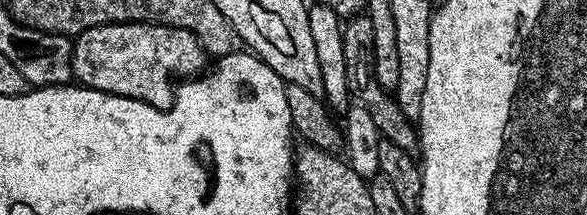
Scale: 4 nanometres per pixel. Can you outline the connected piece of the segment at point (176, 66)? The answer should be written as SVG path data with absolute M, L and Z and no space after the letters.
M159 23L96 25L77 35L70 57L74 79L81 86L139 99L161 111L169 111L174 104L176 81L201 76L207 70L206 62L206 51L188 29L165 27Z

